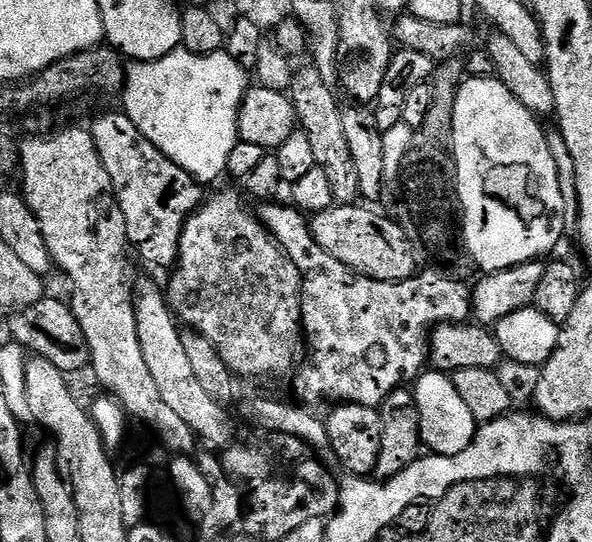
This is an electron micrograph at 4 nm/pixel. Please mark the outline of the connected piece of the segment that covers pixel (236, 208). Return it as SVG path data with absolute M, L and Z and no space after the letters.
M224 189L214 194L188 218L180 240L180 256L171 270L172 278L166 284L166 300L177 322L210 339L228 370L237 378L276 381L279 377L287 378L298 365L296 352L302 349L302 278L298 267L294 267L290 258L280 250L276 238L268 232L259 216L244 206L245 198L237 193Z

